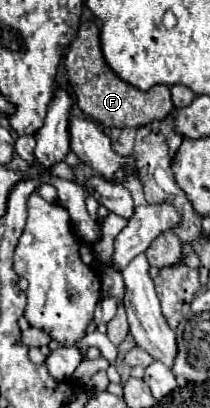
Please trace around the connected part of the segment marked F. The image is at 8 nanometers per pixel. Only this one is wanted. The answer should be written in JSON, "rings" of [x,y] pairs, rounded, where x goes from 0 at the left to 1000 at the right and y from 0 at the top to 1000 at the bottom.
{"rings":[[[443,51],[386,56],[357,96],[329,110],[329,130],[310,135],[310,179],[319,203],[357,228],[367,257],[405,282],[471,297],[490,311],[681,311],[719,297],[786,292],[814,267],[814,228],[795,208],[738,208],[710,223],[662,223],[614,203],[576,199],[529,164],[500,154],[481,110],[471,110],[471,66]]]}

